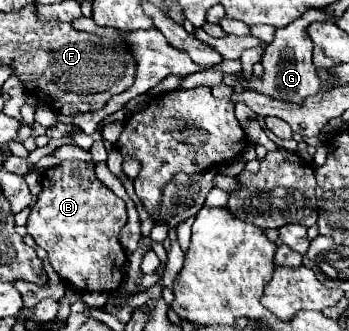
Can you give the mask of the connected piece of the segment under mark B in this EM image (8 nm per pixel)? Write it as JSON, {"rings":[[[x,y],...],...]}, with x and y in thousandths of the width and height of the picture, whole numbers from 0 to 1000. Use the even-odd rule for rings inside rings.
{"rings":[[[181,486],[117,529],[123,577],[95,619],[77,662],[77,704],[100,722],[112,746],[123,746],[140,770],[140,795],[163,819],[163,831],[198,855],[221,879],[330,879],[352,849],[352,807],[364,770],[341,734],[341,698],[364,674],[358,607],[341,601],[307,559],[295,559],[272,529],[272,492],[238,486]]]}

